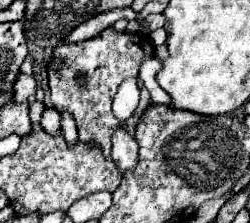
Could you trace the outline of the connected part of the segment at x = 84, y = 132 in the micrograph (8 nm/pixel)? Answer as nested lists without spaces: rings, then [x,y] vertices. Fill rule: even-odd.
[[[113,26],[109,30],[103,30],[99,36],[77,42],[77,44],[59,44],[53,50],[53,58],[47,64],[47,78],[49,78],[49,90],[51,90],[51,100],[55,110],[69,110],[75,118],[77,130],[79,130],[79,140],[95,140],[103,156],[111,156],[111,136],[115,130],[123,128],[129,134],[135,134],[135,124],[141,118],[143,110],[149,106],[149,92],[139,80],[139,66],[143,60],[153,56],[153,44],[147,34],[143,32],[115,32]],[[125,78],[137,78],[137,86],[141,90],[141,100],[139,106],[135,108],[133,116],[127,122],[121,122],[113,116],[111,102],[113,96],[119,88],[119,84]]]

